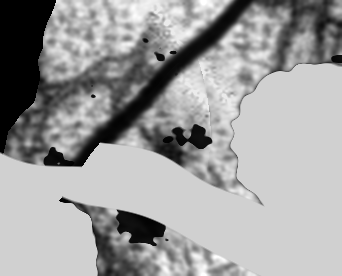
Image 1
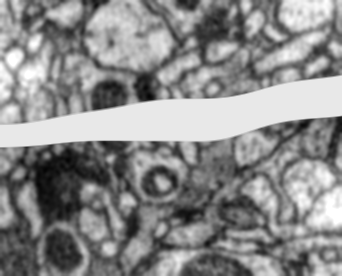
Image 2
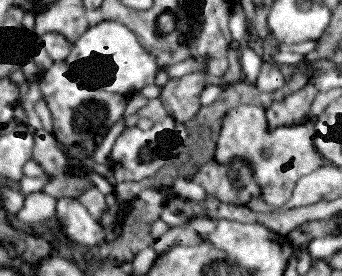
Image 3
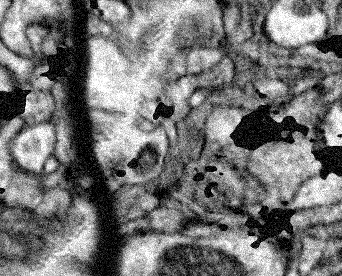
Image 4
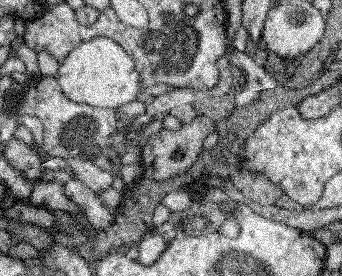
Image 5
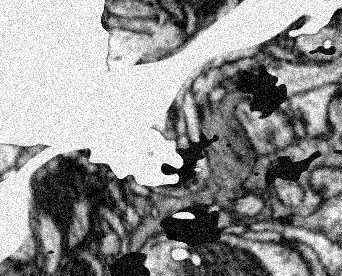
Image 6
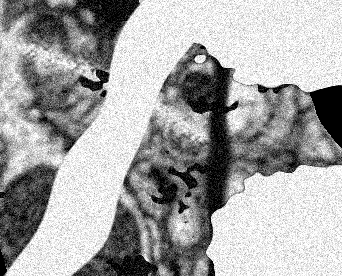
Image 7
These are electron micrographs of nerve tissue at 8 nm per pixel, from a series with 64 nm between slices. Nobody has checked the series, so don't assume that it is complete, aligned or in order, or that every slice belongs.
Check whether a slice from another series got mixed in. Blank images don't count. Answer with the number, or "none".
1

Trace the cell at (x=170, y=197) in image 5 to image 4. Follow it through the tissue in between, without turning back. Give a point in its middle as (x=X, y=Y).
(x=150, y=203)

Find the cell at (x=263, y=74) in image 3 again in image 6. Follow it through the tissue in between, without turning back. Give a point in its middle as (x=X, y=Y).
(x=311, y=108)

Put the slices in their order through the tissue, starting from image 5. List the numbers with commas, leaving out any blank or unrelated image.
5, 3, 4, 2, 6, 7

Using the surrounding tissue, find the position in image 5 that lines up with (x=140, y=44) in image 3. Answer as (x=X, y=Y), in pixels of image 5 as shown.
(x=133, y=59)

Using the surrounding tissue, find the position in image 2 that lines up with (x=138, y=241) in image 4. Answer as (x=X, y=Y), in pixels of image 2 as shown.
(x=167, y=257)

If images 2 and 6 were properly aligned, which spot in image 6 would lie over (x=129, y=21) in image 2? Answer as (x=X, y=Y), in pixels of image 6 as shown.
(x=120, y=50)

